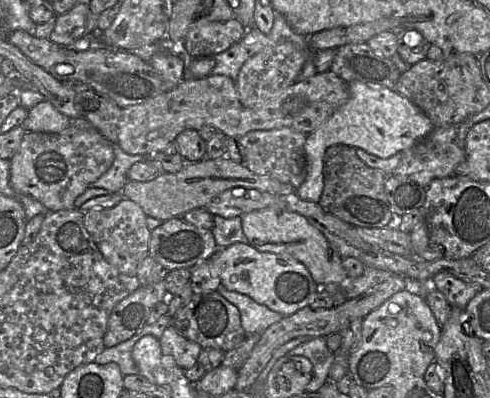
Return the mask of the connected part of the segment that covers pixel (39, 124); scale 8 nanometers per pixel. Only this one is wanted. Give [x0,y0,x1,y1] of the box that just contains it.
[20,100,93,133]

